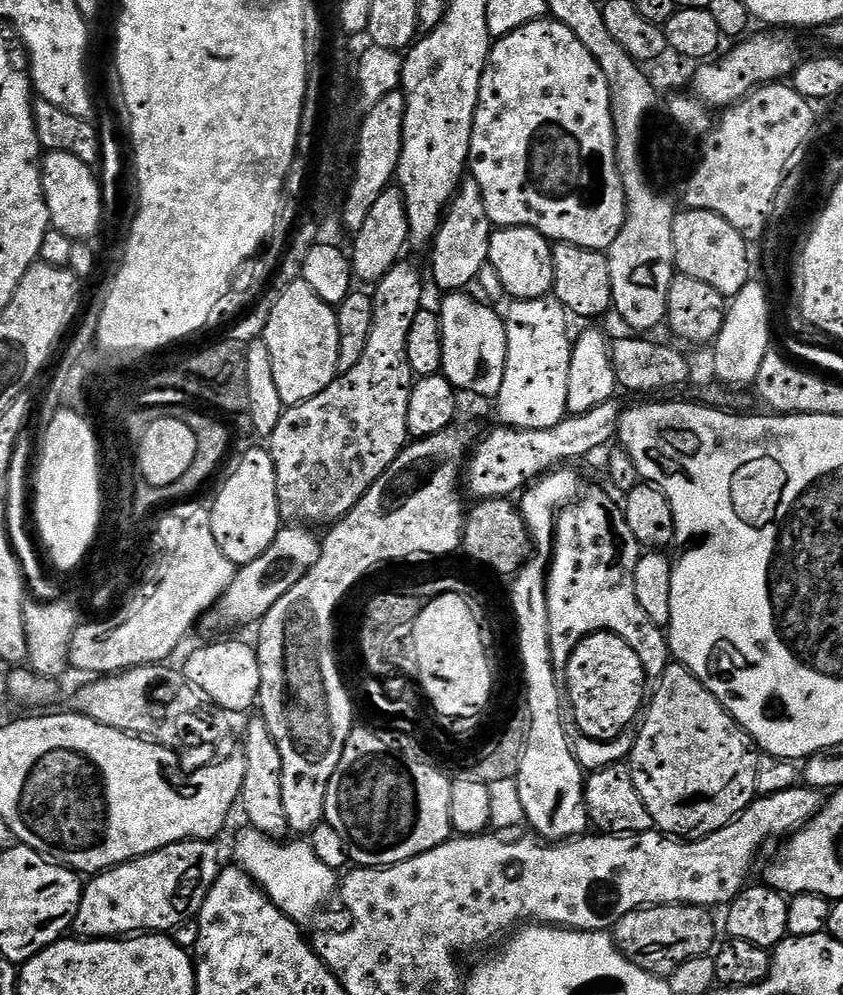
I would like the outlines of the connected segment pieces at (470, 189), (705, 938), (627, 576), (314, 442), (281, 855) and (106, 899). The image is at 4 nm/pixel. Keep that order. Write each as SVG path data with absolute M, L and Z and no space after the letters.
M465 179L452 197L452 203L444 213L444 221L440 223L436 239L430 245L432 280L441 288L441 293L451 294L467 289L467 284L472 286L477 283L479 271L488 263L493 231L494 226L486 214L486 202L482 202L478 182Z
M653 904L651 908L639 908L623 916L614 926L614 939L618 950L634 966L666 978L682 962L713 951L717 940L716 920L712 915L709 909L693 904Z
M592 488L583 493L582 498L577 498L571 504L561 507L556 517L556 539L552 549L552 559L548 565L546 586L546 602L548 603L548 637L550 638L550 654L552 655L552 664L558 670L564 670L571 657L572 651L578 646L580 640L591 636L593 632L612 632L616 636L620 636L634 650L634 654L638 654L638 658L642 658L642 666L646 670L649 681L659 682L662 674L668 668L670 663L670 649L668 647L668 637L665 629L659 624L650 622L650 617L642 610L642 606L638 606L638 597L634 594L634 570L638 566L642 549L638 538L634 538L634 534L630 530L630 526L624 517L624 509L619 503L616 504L603 492L600 488Z
M401 262L374 285L374 326L370 326L370 342L366 351L351 370L339 373L322 394L301 404L285 407L274 434L267 437L268 453L274 458L274 474L278 482L278 510L281 521L292 526L331 526L344 517L374 486L377 478L387 470L390 462L409 443L408 407L414 377L406 358L406 338L410 325L419 314L424 300L424 280L412 264Z
M248 826L245 829L236 840L235 863L263 887L274 906L278 906L278 910L285 912L291 920L305 922L312 915L315 917L335 897L338 891L337 869L326 866L326 862L314 854L311 843L304 841L303 844L300 841L303 839L296 838L293 844L284 844L288 842L267 836L257 828Z
M183 840L93 875L89 879L92 881L83 885L80 894L80 905L74 921L75 935L86 940L107 940L127 938L133 934L168 934L185 920L199 917L202 902L206 902L206 894L210 894L210 886L214 886L222 867L216 846L206 840Z

